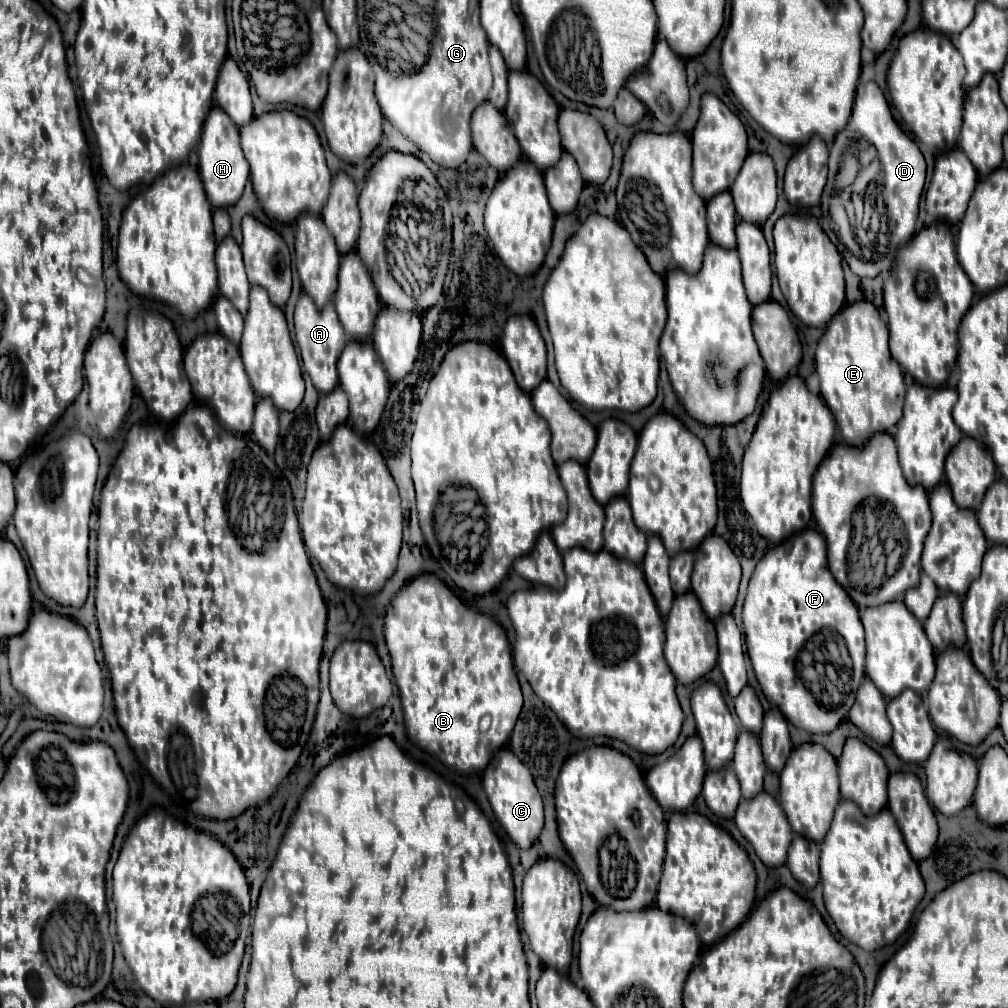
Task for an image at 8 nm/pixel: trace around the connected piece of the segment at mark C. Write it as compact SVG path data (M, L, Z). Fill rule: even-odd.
M501 748L485 768L483 788L499 824L505 828L511 840L519 848L529 848L543 828L543 800L535 788L535 780L531 780L531 772L527 772L527 766L509 748Z

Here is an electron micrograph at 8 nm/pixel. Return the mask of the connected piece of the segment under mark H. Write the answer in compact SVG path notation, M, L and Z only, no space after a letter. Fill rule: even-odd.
M211 108L211 116L207 116L207 124L203 124L203 136L199 142L199 174L203 180L203 188L213 206L229 206L235 204L249 180L249 164L243 156L239 144L239 128L219 112L219 108Z

